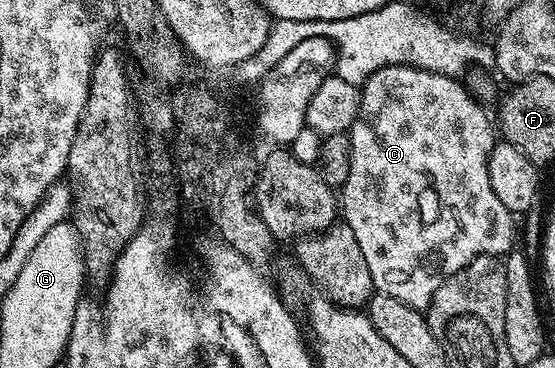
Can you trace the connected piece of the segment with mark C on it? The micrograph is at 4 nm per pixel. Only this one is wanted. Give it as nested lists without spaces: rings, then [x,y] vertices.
[[[387,65],[370,74],[362,83],[362,88],[359,90],[360,109],[356,113],[356,121],[347,132],[350,143],[350,175],[346,177],[346,183],[338,193],[338,201],[342,206],[343,224],[348,225],[350,231],[354,231],[354,239],[358,239],[358,247],[362,247],[366,267],[370,267],[373,290],[390,295],[406,303],[411,309],[421,311],[427,310],[432,302],[434,291],[442,287],[447,277],[462,271],[476,257],[507,255],[513,252],[515,245],[512,244],[516,241],[516,225],[512,222],[515,221],[514,215],[506,207],[502,207],[498,195],[494,195],[494,187],[490,187],[488,156],[498,140],[494,132],[493,118],[491,121],[487,111],[484,110],[487,108],[460,84],[461,82],[455,77],[422,71],[409,65]]]

